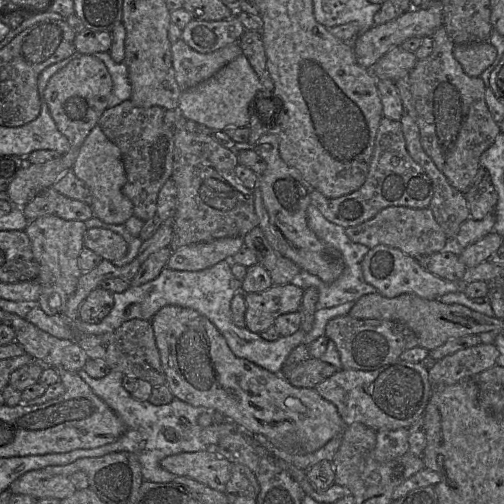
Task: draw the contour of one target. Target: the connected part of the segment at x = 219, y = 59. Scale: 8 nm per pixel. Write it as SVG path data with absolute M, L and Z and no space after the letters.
M179 39L171 45L172 65L179 88L184 91L209 79L241 54L243 51L238 42L211 53L200 53Z

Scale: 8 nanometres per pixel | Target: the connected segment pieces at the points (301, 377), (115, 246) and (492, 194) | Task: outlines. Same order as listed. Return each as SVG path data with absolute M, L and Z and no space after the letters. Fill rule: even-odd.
M309 357L297 364L283 377L295 387L315 388L337 371L335 366L320 359Z
M87 228L83 235L83 245L108 261L120 259L127 252L125 240L119 234L105 228Z
M479 167L473 183L464 194L470 218L482 220L488 214L495 213L498 195L486 169Z

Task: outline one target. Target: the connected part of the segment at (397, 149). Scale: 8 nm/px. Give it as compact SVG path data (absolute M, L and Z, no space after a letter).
M382 117L364 184L358 190L338 198L328 198L313 189L309 196L310 204L328 221L346 229L370 220L387 207L428 208L433 197L433 184L424 169L408 153L400 121Z

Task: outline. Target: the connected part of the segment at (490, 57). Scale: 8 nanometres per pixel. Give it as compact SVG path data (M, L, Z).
M488 41L457 44L453 49L454 58L470 77L480 77L496 59L497 50Z

